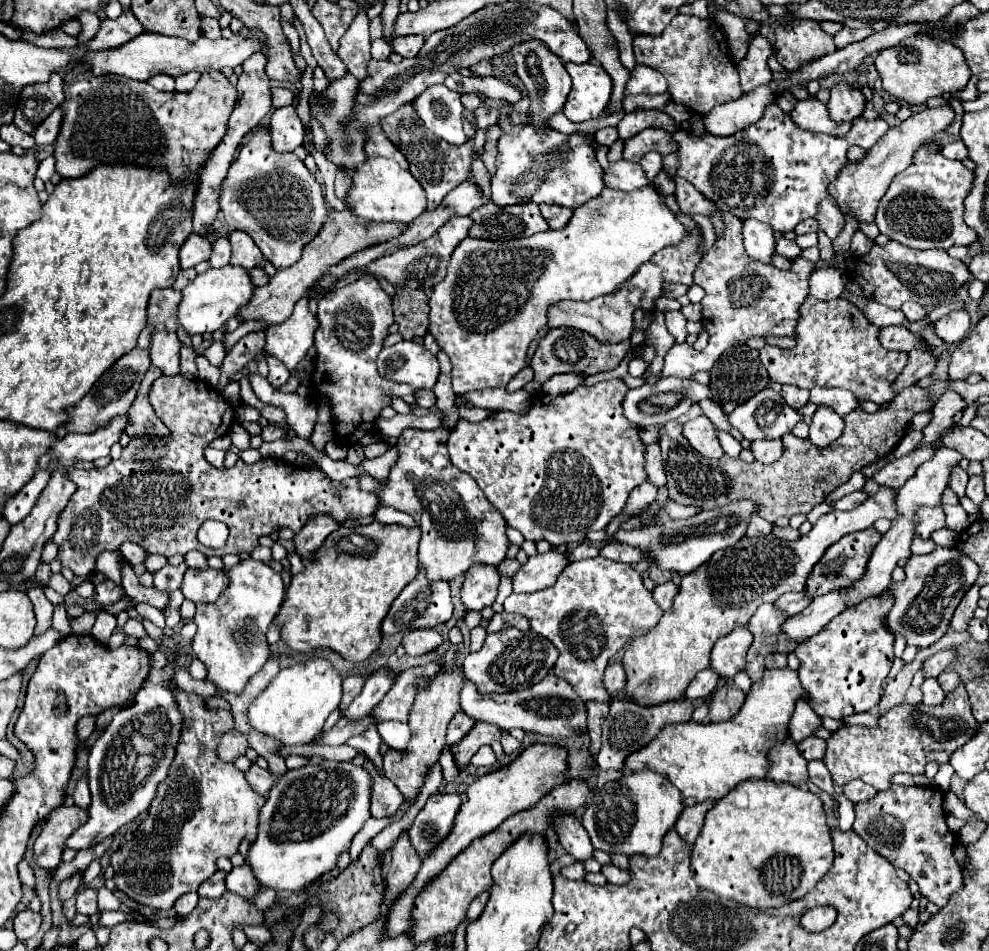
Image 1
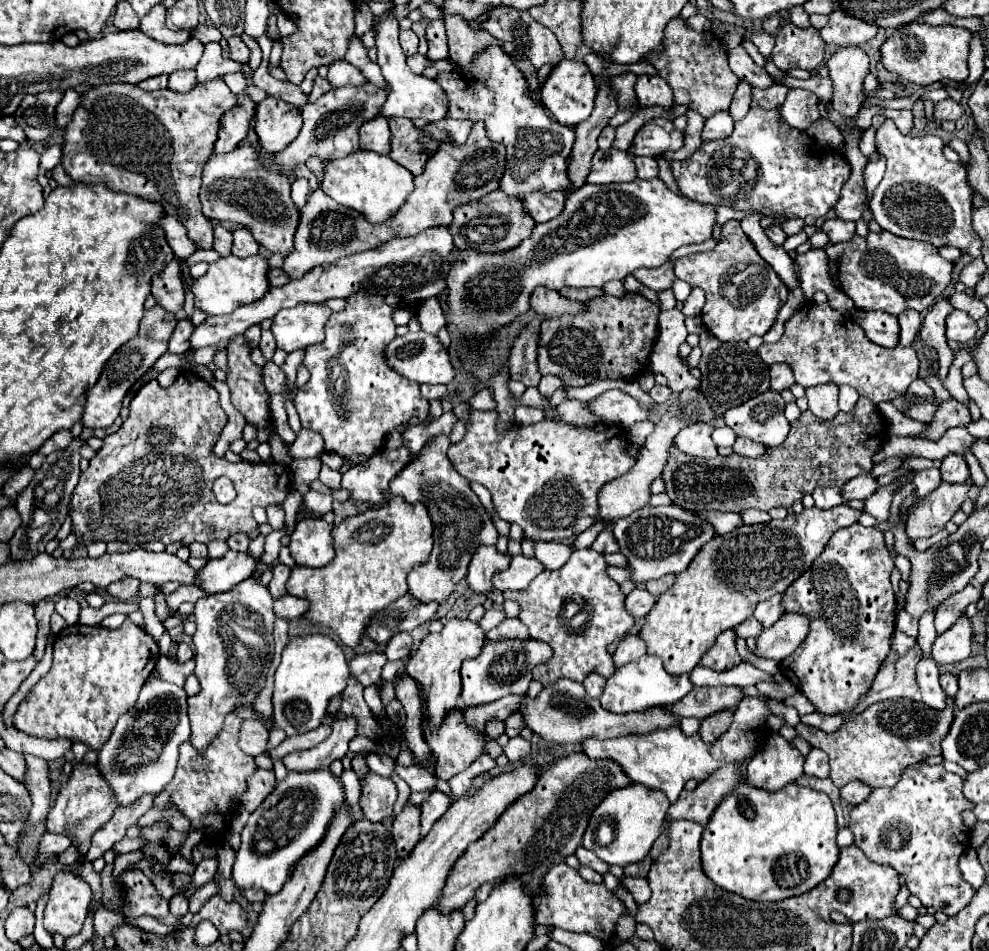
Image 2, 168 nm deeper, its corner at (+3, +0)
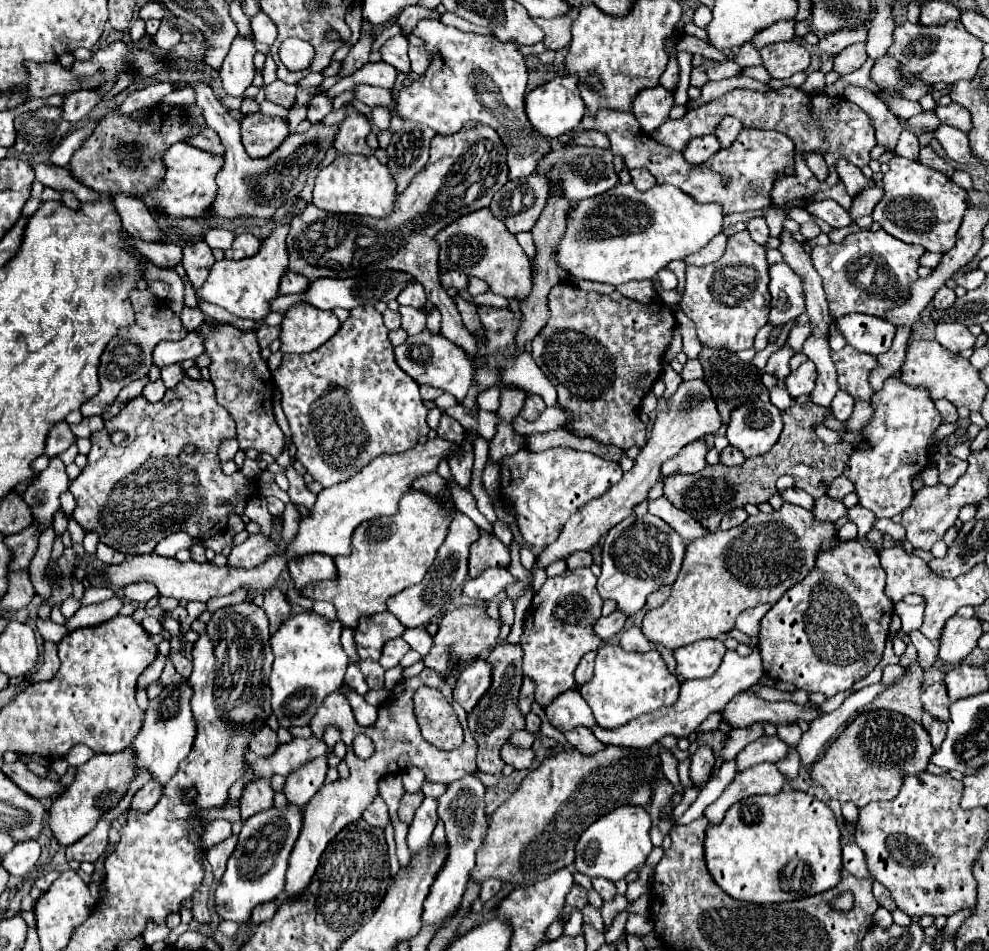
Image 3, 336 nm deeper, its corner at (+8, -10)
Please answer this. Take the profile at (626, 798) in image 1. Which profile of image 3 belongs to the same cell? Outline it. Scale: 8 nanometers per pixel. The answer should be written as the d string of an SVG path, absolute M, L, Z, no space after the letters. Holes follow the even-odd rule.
M621 806L619 810L609 812L581 834L575 846L575 870L587 874L589 878L607 878L611 882L625 878L631 870L639 870L653 850L649 828L651 818L643 808Z

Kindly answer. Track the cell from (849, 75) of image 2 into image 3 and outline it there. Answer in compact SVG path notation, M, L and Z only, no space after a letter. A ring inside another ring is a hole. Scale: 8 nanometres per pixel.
M859 42L855 46L847 46L847 50L843 50L841 54L835 56L833 70L837 70L841 76L845 76L845 74L855 72L857 68L861 68L867 58L869 56L865 52L865 42Z

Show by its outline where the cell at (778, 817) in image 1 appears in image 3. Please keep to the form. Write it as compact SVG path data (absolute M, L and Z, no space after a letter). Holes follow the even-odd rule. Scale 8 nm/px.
M781 790L775 796L749 796L733 804L721 824L711 824L705 838L705 860L715 882L735 900L773 904L815 896L841 880L841 832L833 810L813 794Z

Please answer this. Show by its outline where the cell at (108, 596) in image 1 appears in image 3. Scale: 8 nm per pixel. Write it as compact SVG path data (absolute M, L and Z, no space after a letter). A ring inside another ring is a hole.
M151 582L129 584L123 588L123 592L129 602L139 602L139 604L145 604L147 600L151 600L157 594L157 590L155 590L155 586L151 586Z

